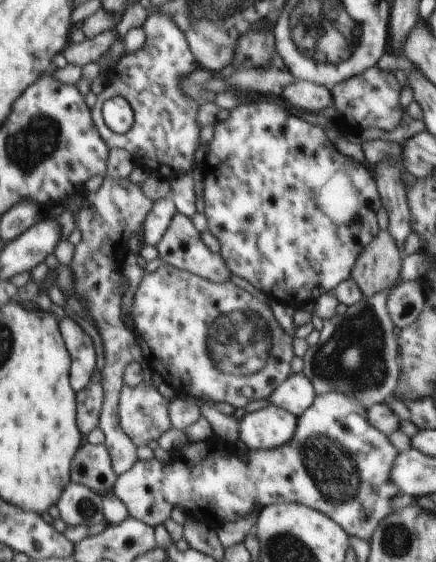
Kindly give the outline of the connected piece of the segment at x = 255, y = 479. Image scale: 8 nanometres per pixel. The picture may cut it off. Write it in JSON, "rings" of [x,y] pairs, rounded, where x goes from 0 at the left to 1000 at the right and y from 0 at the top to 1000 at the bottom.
{"rings":[[[761,696],[725,701],[713,724],[706,724],[683,742],[681,760],[672,778],[658,788],[651,788],[640,795],[628,795],[615,801],[571,801],[564,808],[564,815],[555,817],[544,810],[544,799],[537,806],[532,804],[532,799],[516,804],[516,799],[489,797],[484,790],[479,790],[477,781],[440,785],[433,786],[420,801],[397,804],[390,810],[392,817],[383,824],[374,824],[353,813],[339,819],[314,819],[314,824],[307,824],[305,831],[296,833],[296,838],[271,845],[257,877],[264,877],[264,881],[287,897],[300,922],[317,923],[346,938],[360,938],[365,932],[374,931],[376,922],[392,916],[392,909],[397,909],[399,902],[422,902],[433,923],[461,925],[461,931],[472,931],[482,940],[500,943],[516,931],[534,931],[534,927],[541,927],[557,918],[576,915],[587,900],[596,900],[599,906],[603,906],[615,899],[635,897],[640,891],[649,891],[658,895],[695,897],[704,902],[725,906],[750,916],[750,920],[757,920],[768,931],[775,931],[800,954],[826,956],[828,959],[849,963],[865,936],[874,931],[874,925],[906,911],[906,907],[897,904],[897,891],[901,891],[901,884],[920,877],[913,872],[913,867],[899,858],[897,836],[904,829],[908,813],[915,808],[917,804],[901,794],[901,790],[897,790],[892,779],[888,779],[876,767],[858,762],[856,756],[846,753],[842,724],[830,719],[826,710],[791,703],[775,696]]]}

